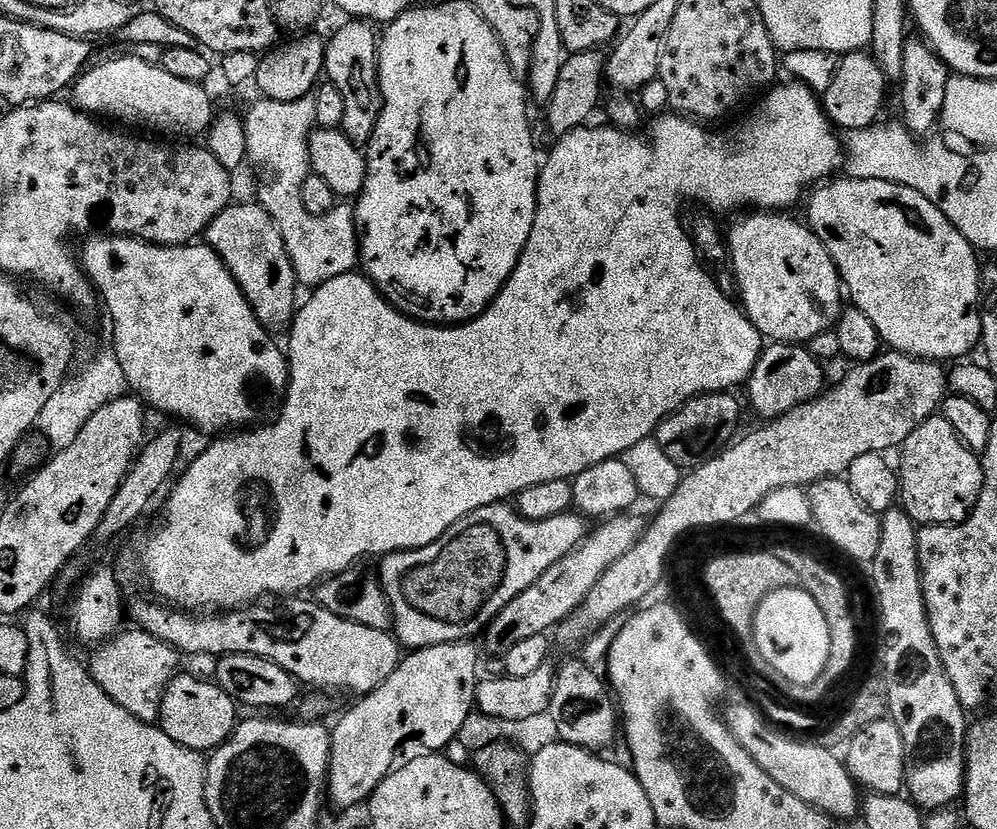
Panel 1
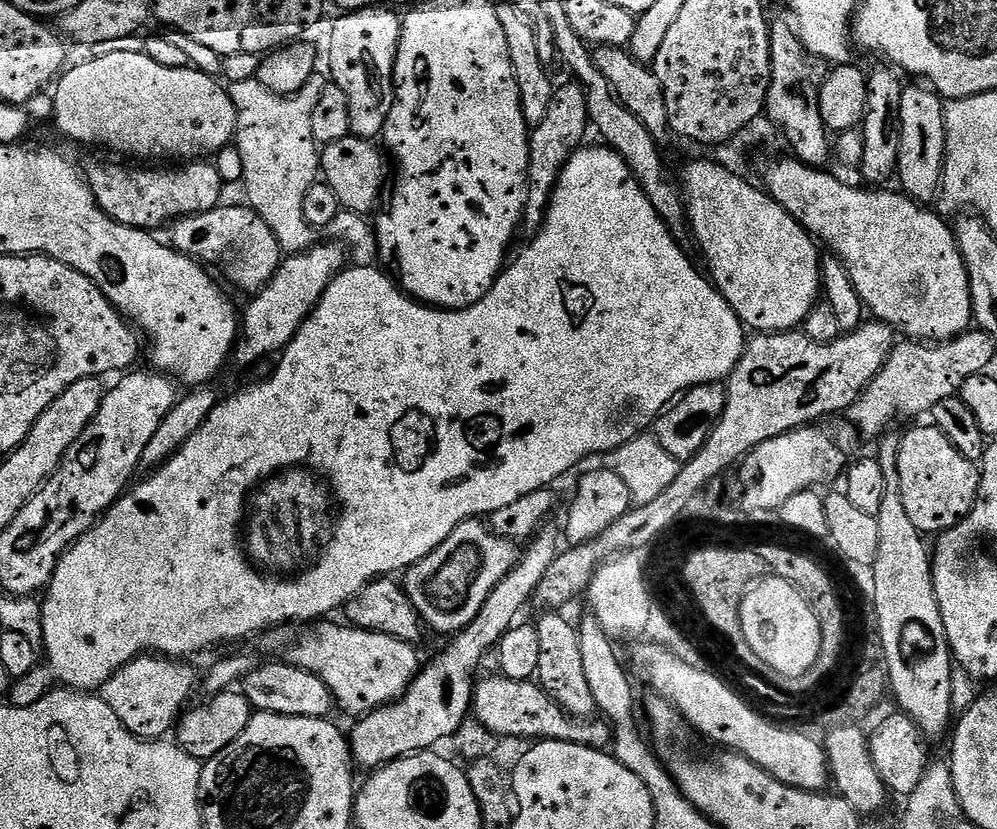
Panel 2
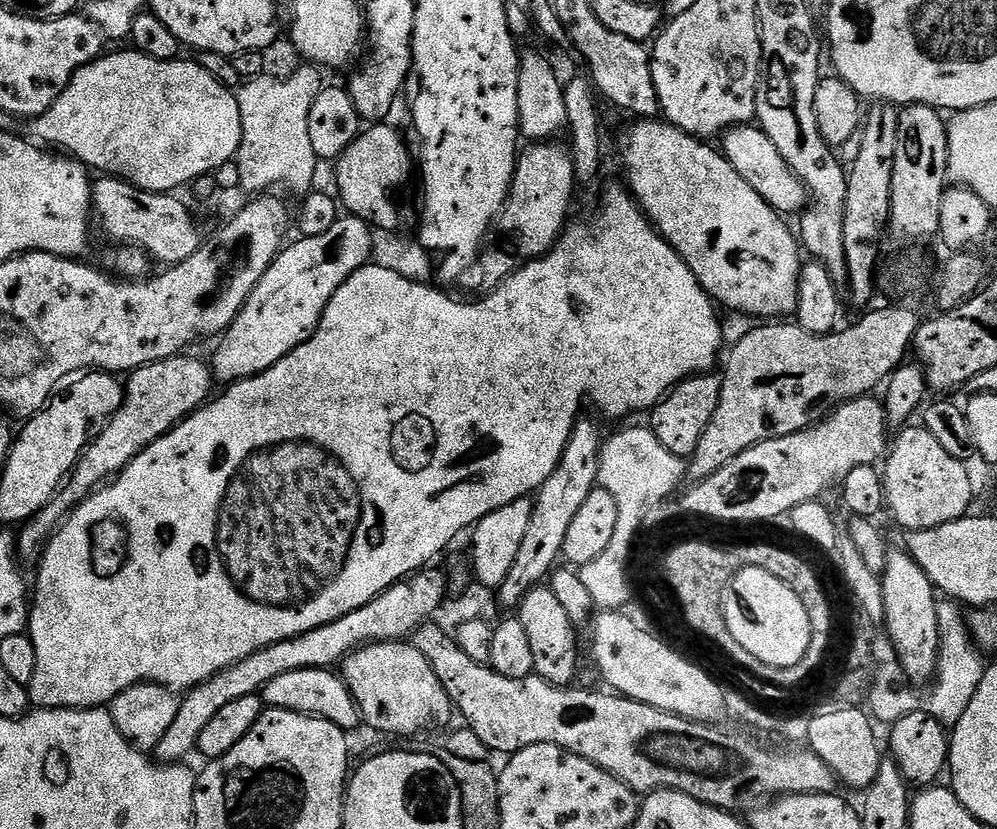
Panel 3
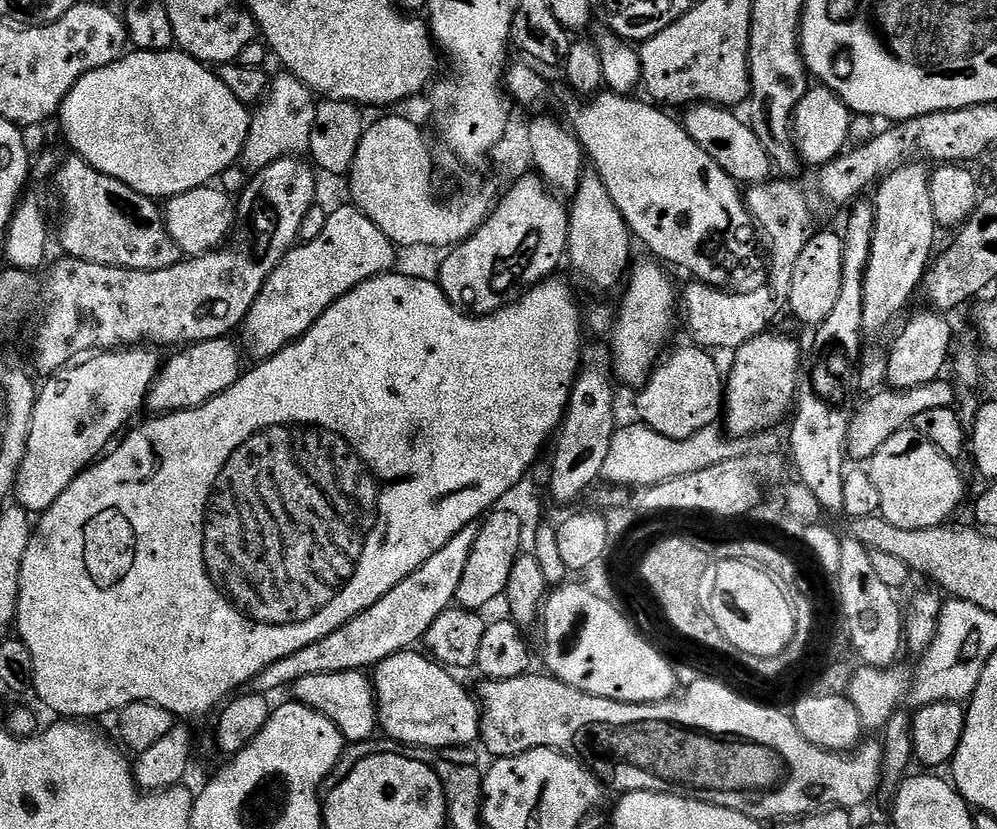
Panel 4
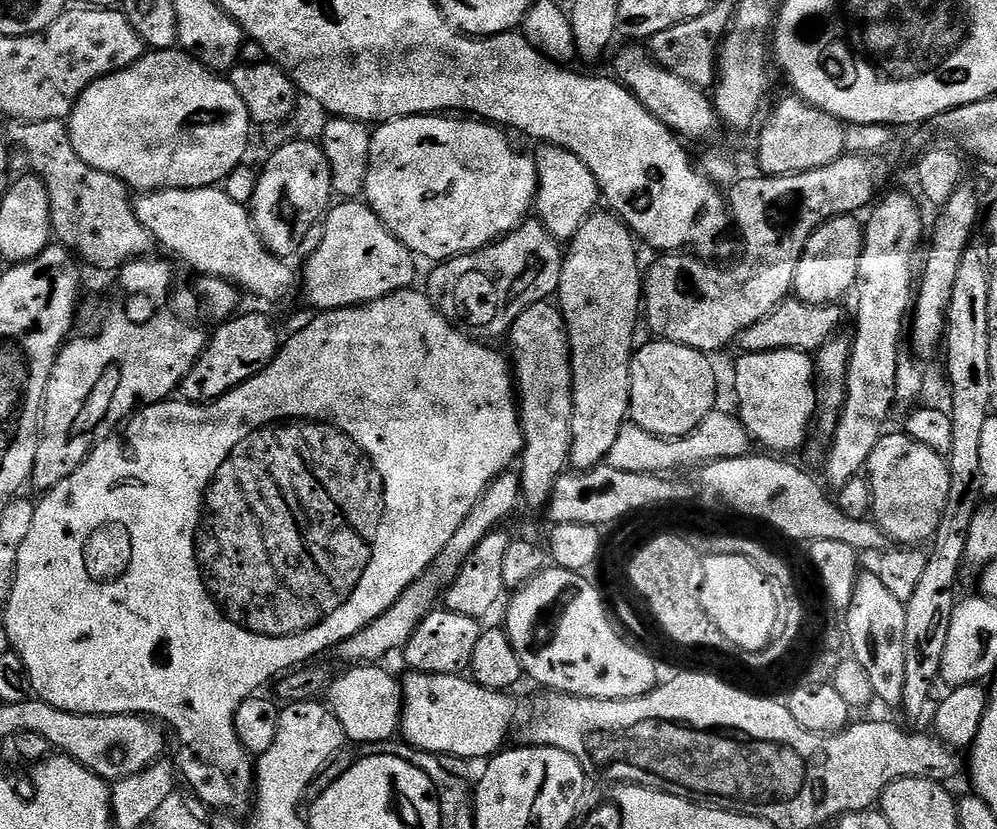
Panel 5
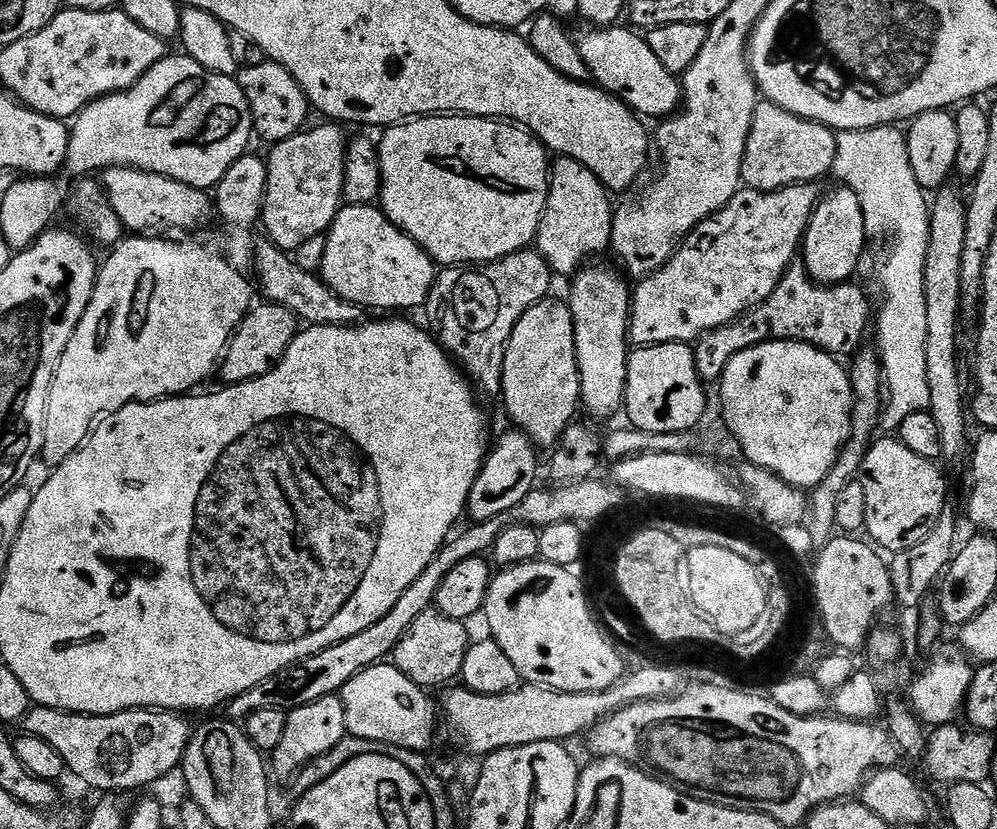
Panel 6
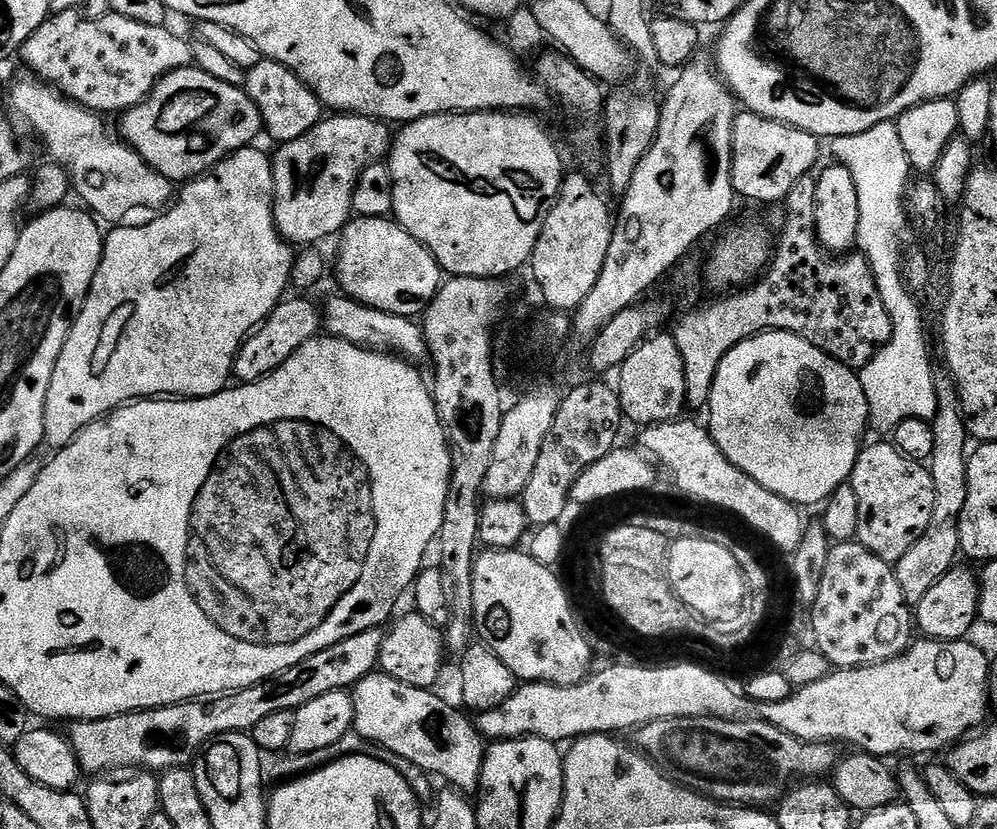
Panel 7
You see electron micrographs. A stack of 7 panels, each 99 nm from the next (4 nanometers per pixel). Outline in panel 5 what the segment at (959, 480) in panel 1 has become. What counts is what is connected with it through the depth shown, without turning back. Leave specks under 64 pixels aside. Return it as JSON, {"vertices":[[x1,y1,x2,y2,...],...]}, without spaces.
{"vertices":[[903,431,891,432,881,436,878,446,874,446,874,454,868,459,866,479,872,485,872,516,889,541,900,546,920,546,923,540,928,542,935,537,942,510,946,510,946,497,950,495,948,462,945,457,934,454,930,446,922,446,922,442,905,436]]}

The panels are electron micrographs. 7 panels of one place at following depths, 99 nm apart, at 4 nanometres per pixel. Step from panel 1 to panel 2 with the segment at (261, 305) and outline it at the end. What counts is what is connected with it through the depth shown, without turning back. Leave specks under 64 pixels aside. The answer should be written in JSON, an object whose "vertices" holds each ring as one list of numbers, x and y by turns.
{"vertices":[[228,204,203,212,198,216,184,216,171,225,171,247,183,256,191,256,193,260,205,265,221,264,228,271,228,276,247,294,260,292,274,278,280,269,282,253,278,238,274,238,274,230,253,208,240,204]]}

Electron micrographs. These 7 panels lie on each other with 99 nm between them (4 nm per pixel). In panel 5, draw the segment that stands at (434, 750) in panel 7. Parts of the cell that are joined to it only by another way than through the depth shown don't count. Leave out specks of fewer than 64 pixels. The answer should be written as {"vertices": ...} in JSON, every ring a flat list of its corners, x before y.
{"vertices":[[352,666,333,679,326,689,328,709,338,718,345,737,353,745,377,744,393,739,400,732,400,713,404,711,404,693,399,679,395,680,384,666]]}

